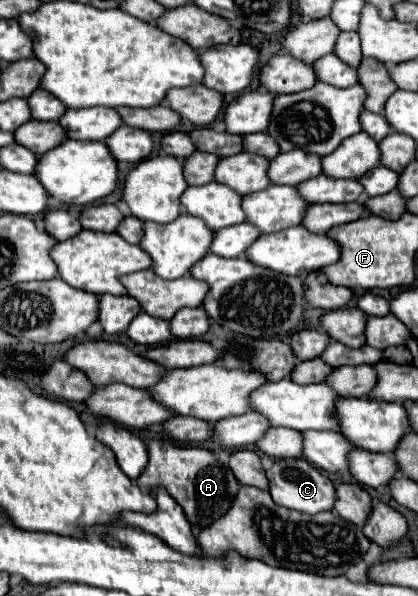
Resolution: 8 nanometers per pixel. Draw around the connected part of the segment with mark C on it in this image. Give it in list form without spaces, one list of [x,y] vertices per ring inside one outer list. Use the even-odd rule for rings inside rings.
[[[305,459],[275,461],[273,467],[267,471],[267,479],[269,479],[269,493],[277,505],[283,505],[287,509],[295,509],[301,513],[309,513],[309,515],[329,511],[333,507],[333,501],[335,501],[333,483]]]

